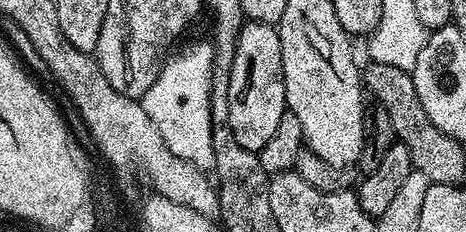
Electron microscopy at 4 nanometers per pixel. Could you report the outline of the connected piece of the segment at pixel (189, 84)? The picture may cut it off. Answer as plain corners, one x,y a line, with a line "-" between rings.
205,40
190,48
178,58
170,57
164,63
151,88
139,100
141,107
151,116
155,128
164,134
171,152
185,158
198,168
205,168
213,161
211,140
211,76
213,75
213,43

